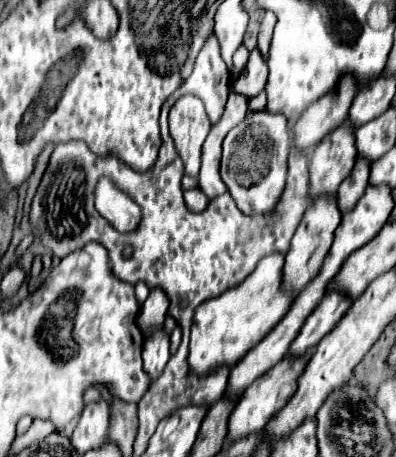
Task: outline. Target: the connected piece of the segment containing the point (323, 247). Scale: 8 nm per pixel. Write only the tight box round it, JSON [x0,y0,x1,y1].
[280,195,342,297]

